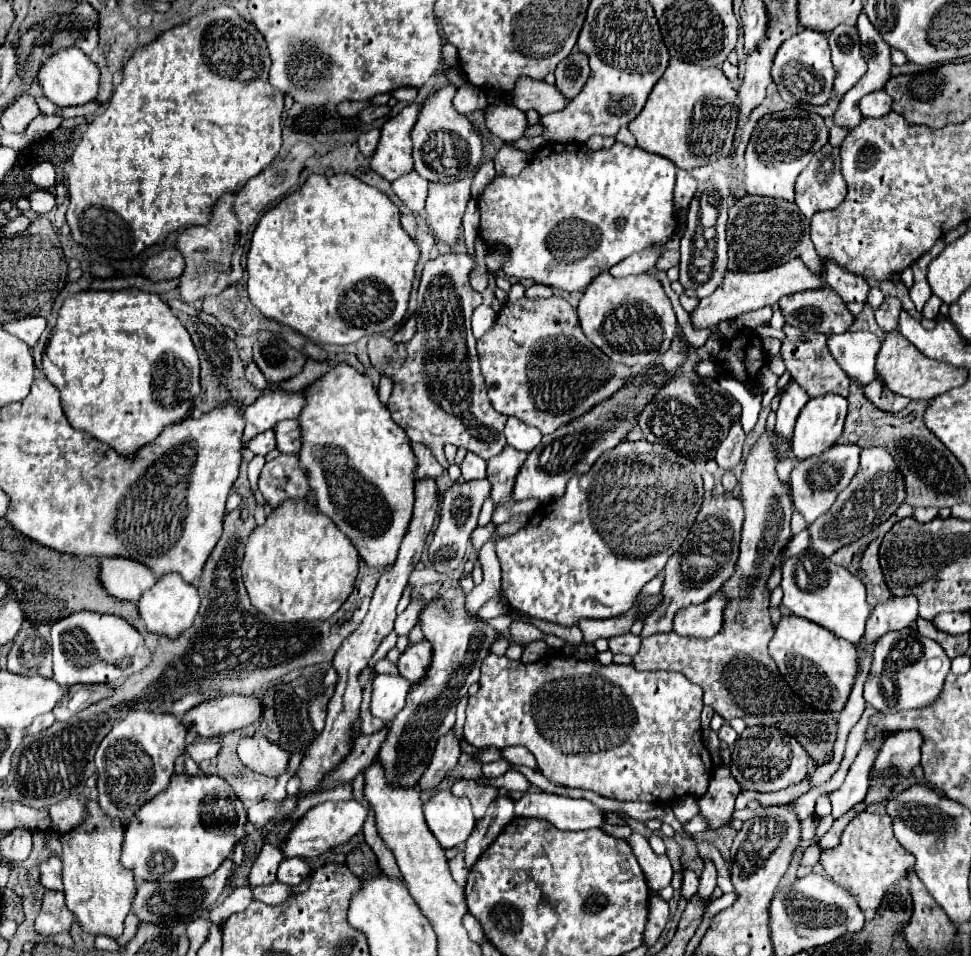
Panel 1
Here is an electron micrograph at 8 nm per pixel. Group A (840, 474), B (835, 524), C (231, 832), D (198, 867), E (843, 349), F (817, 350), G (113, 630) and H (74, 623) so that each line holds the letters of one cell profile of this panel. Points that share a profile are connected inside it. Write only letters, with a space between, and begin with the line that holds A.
A
B
C D
E
F
G H

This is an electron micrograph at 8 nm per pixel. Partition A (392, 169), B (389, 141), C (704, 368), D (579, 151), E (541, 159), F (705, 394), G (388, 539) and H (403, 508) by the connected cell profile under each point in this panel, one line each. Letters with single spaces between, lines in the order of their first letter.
A B
C
D E
F
G H

